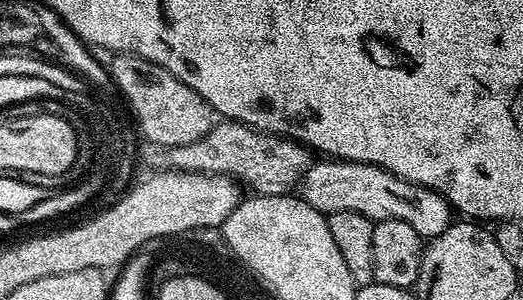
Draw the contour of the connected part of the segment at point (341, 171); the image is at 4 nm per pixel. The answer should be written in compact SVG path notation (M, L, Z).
M311 162L308 173L304 173L300 184L300 198L305 201L307 207L316 209L327 217L337 211L343 211L360 213L375 221L408 221L408 225L412 225L412 229L416 229L416 233L420 233L426 241L444 233L444 229L448 229L452 222L450 202L439 191L422 187L419 183L404 181L371 163Z

